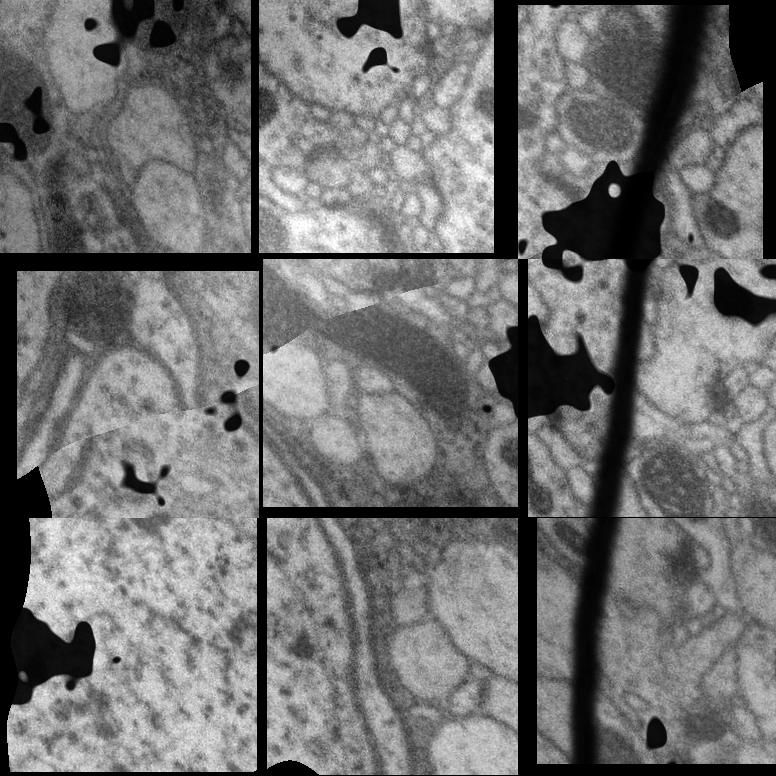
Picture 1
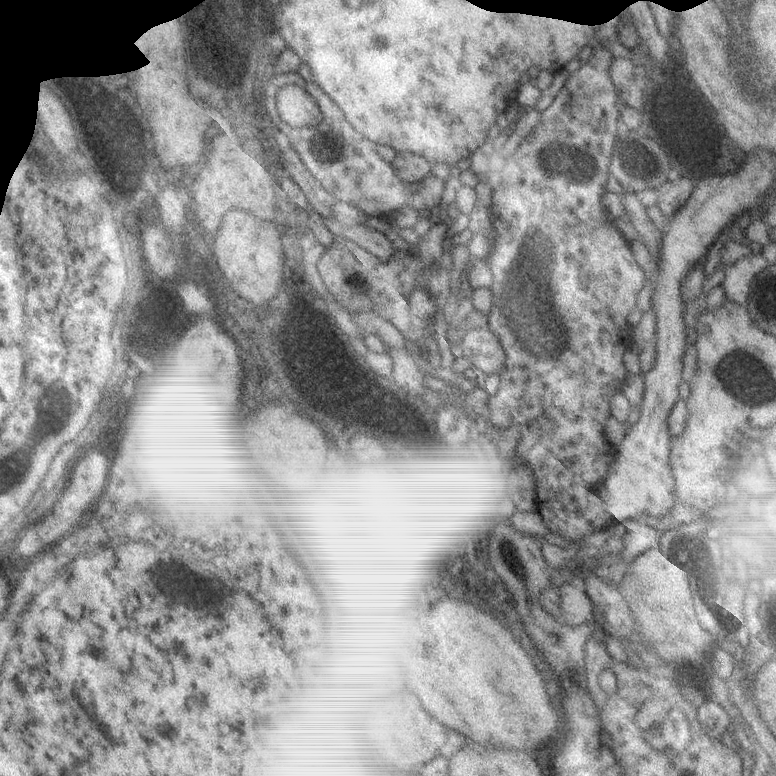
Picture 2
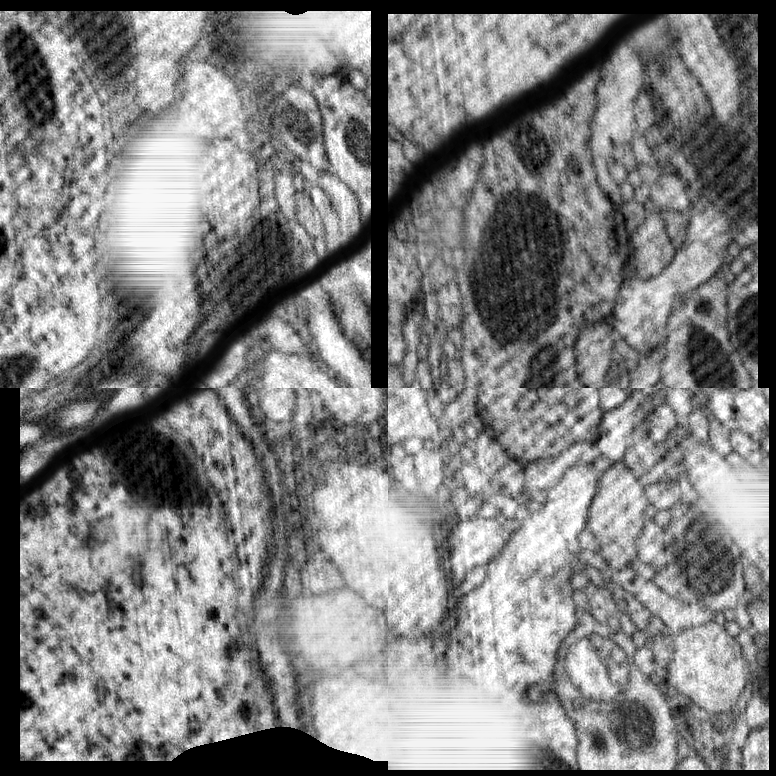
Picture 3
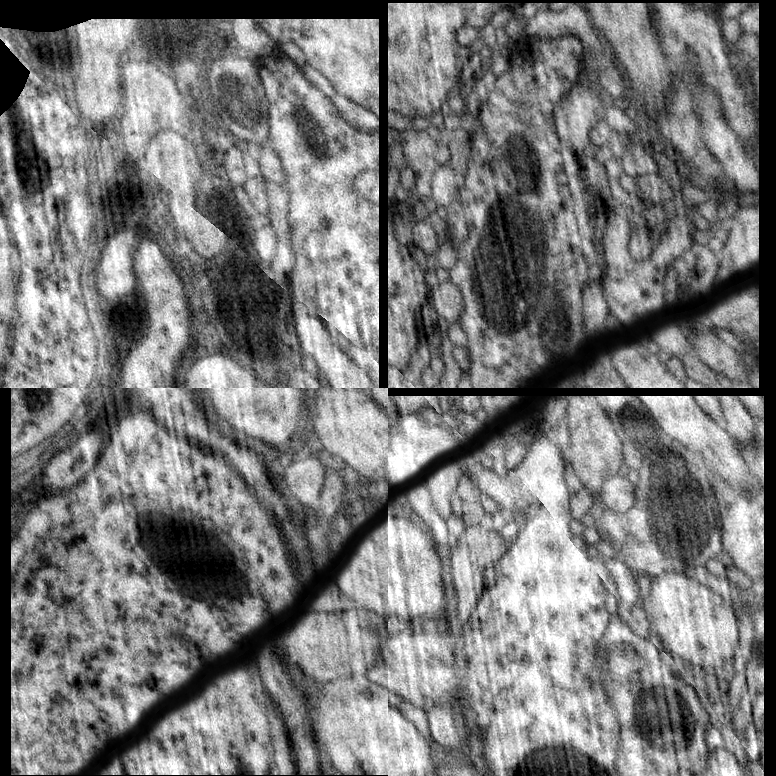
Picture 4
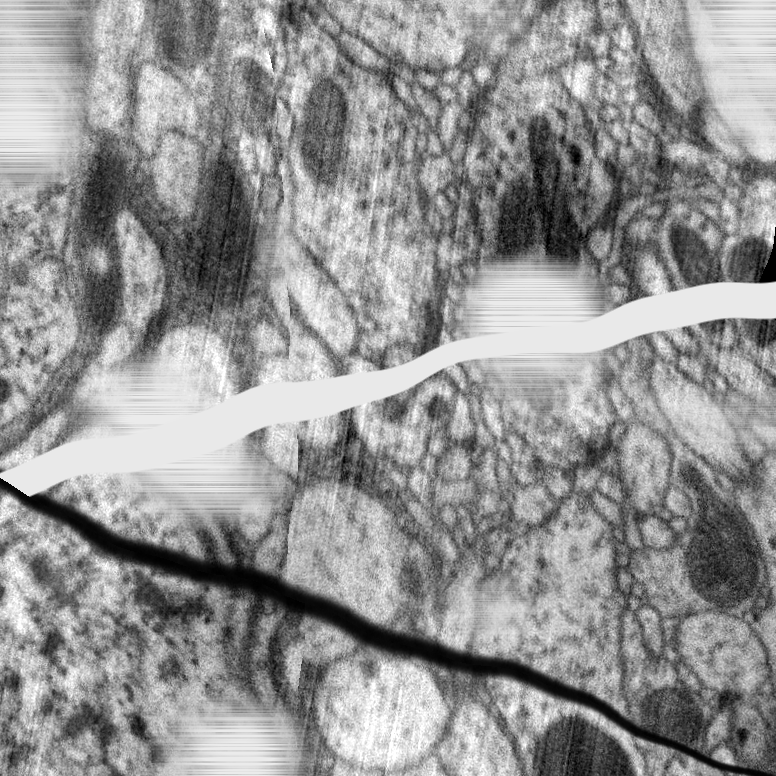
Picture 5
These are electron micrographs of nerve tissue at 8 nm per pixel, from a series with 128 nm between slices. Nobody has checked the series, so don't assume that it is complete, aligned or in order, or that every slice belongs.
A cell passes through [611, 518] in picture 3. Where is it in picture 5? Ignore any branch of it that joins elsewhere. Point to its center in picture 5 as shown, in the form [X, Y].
[645, 460]

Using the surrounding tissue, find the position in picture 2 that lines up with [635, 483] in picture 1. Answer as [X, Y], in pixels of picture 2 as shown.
[684, 582]

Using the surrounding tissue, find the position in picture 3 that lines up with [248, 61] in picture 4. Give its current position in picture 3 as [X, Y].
[309, 80]

